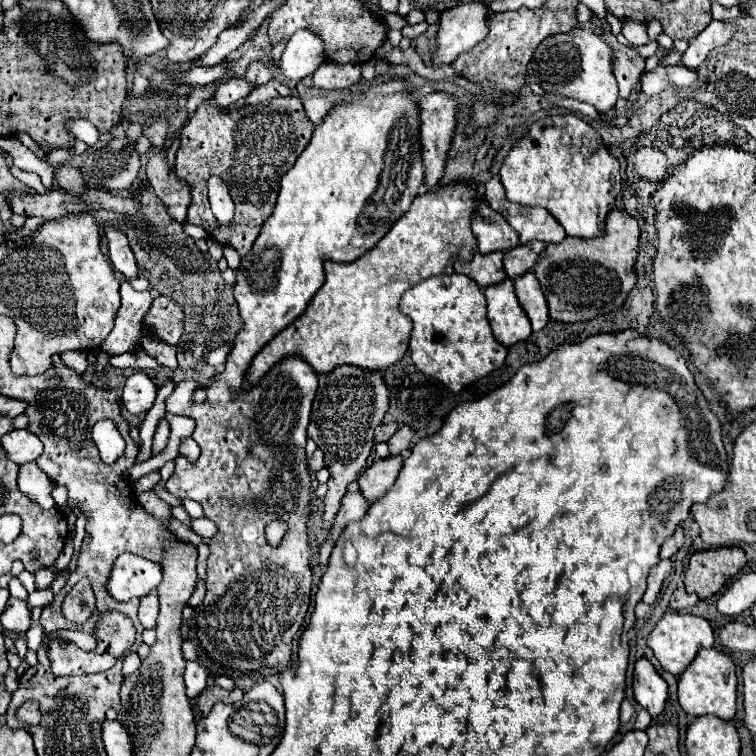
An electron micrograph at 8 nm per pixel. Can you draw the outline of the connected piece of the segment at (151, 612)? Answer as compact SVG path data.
M148 594L140 598L140 608L138 608L138 618L144 628L156 628L156 616L158 616L158 596Z

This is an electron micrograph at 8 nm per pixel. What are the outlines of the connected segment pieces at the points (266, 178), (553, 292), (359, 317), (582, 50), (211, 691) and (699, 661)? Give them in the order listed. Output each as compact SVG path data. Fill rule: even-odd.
M298 94L296 96L276 96L276 98L268 100L266 104L250 104L250 106L232 110L232 112L218 106L214 102L214 96L206 98L198 106L194 116L188 120L188 124L182 128L182 132L180 132L182 144L176 154L176 174L192 186L192 200L190 200L186 220L190 224L202 226L208 232L208 236L218 240L220 244L236 248L240 256L246 256L252 250L252 244L258 238L264 220L272 214L272 208L274 208L274 202L276 202L276 196L280 190L280 178L294 166L296 158L308 146L312 130L314 130L314 124L308 120ZM210 174L220 176L228 184L232 200L236 204L234 220L228 226L220 226L218 220L214 218L214 214L210 212L210 206L208 206L208 178L210 178Z
M612 208L600 236L590 240L566 236L558 244L548 244L534 264L534 274L544 290L550 318L558 322L582 322L622 306L636 284L634 260L638 254L638 238L640 228L636 218Z
M460 182L448 184L448 186L438 186L434 192L426 192L422 196L416 196L410 210L390 228L390 232L368 252L364 252L360 258L354 262L324 262L324 272L326 272L326 282L324 286L314 294L310 300L308 308L304 310L302 316L298 316L288 328L284 328L276 338L272 338L252 360L246 380L248 384L256 386L260 380L274 368L274 364L282 362L284 358L296 356L308 362L316 374L328 374L334 368L348 364L348 366L358 366L364 370L386 370L388 366L396 364L408 350L410 342L410 332L412 324L410 318L402 316L398 310L398 302L402 294L420 284L422 280L438 274L446 274L448 264L452 272L452 264L456 258L456 248L464 250L466 262L472 258L472 252L476 250L474 246L474 234L470 232L470 216L476 208L476 188L466 186Z
M574 28L568 34L554 34L546 38L534 50L534 56L530 60L530 70L546 92L588 102L602 114L612 110L618 100L618 84L612 66L614 54L610 46L594 30L588 28Z
M212 684L212 686L206 686L206 688L202 690L202 694L198 696L198 702L200 702L202 714L206 716L206 714L212 710L212 706L214 706L216 702L234 704L234 702L242 700L242 696L244 696L244 690L242 690L240 686L236 686L234 690L224 690L224 688Z
M716 648L698 652L694 664L678 678L678 702L690 716L714 714L722 720L732 720L736 714L736 666L730 654Z

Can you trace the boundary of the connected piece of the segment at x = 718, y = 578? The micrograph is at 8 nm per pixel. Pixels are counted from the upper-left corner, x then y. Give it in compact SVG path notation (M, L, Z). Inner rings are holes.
M716 548L694 552L684 574L686 592L698 594L702 600L716 594L732 576L746 566L742 548Z

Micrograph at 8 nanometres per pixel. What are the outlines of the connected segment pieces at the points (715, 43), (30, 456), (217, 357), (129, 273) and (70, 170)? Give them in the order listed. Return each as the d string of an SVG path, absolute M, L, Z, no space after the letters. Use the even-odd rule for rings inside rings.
M712 20L708 24L706 30L702 30L688 46L688 50L684 52L684 58L682 58L682 64L686 68L698 68L704 58L708 56L708 52L712 52L714 48L726 44L734 34L734 24L730 22L720 22L720 20Z
M12 430L10 434L2 436L2 446L8 452L8 458L16 464L28 464L36 462L38 456L42 456L44 446L38 436L34 436L30 430Z
M224 344L224 346L216 348L214 352L210 352L210 354L206 356L206 362L208 362L208 364L212 364L212 366L216 366L216 370L222 370L222 368L224 368L224 364L226 364L228 354L230 354L230 346L228 346L228 344Z
M108 224L104 236L108 238L108 248L110 248L110 254L108 256L110 256L110 262L112 262L114 270L118 270L128 280L138 278L136 258L134 258L134 252L130 250L130 244L128 244L126 234Z
M64 164L64 166L58 166L54 170L54 178L58 182L60 188L68 190L72 196L82 196L82 192L86 190L86 182L82 180L82 174L78 168L70 166L70 164Z

